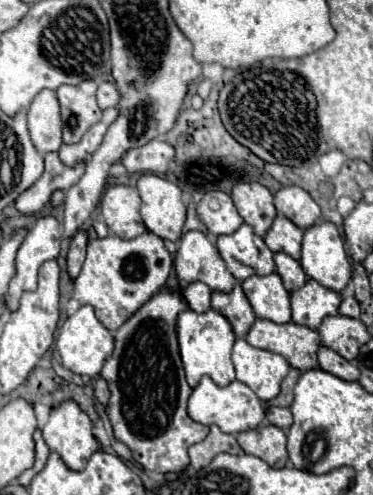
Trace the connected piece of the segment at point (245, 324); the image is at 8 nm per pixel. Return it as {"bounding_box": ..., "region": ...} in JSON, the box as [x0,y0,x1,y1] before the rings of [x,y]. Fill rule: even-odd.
{"bounding_box":[212,282,256,336],"region":[[[238,282],[234,284],[232,292],[212,292],[212,308],[228,318],[236,336],[246,336],[256,318]]]}

